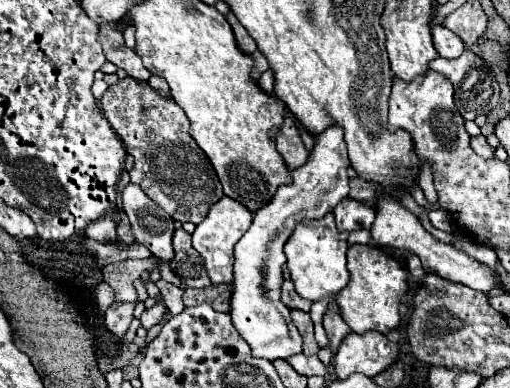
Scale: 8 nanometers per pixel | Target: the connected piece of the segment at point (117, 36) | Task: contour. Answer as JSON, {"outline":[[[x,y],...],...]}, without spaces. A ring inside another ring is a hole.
{"outline":[[[102,25],[100,27],[100,43],[104,49],[104,55],[110,63],[114,63],[116,67],[124,69],[130,77],[138,79],[138,81],[148,81],[150,79],[150,71],[144,69],[142,59],[124,45],[124,37],[122,31],[116,29],[116,25]]]}

